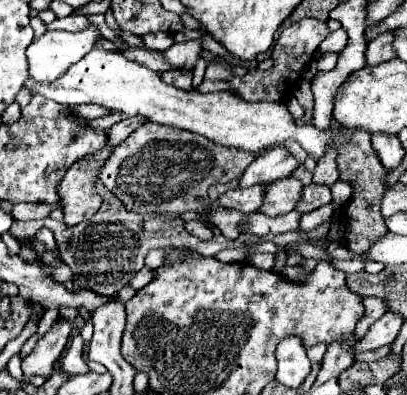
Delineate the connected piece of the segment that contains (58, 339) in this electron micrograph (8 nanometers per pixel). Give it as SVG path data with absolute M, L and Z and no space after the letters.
M60 320L58 326L50 328L36 344L36 348L32 350L32 354L28 354L22 360L22 368L24 368L24 376L44 376L48 378L54 370L56 360L60 358L62 350L66 348L68 336L72 332L72 324Z

